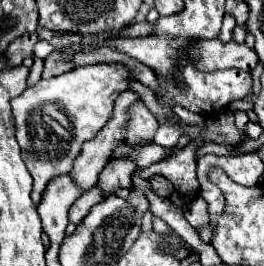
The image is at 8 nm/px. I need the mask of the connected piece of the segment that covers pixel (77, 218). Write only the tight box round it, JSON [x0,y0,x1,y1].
[69,187,103,225]

